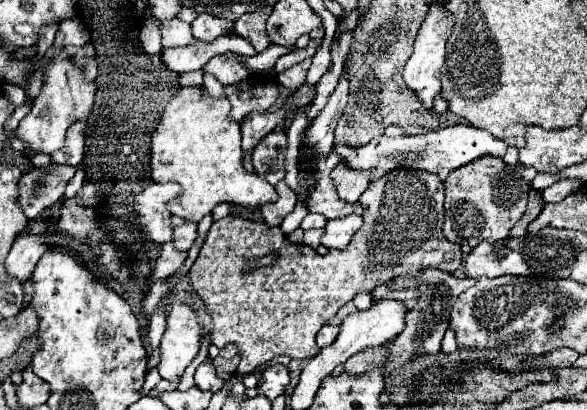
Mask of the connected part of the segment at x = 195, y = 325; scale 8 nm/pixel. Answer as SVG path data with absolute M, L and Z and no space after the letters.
M170 296L166 300L166 330L160 340L158 372L166 380L178 380L184 368L198 354L204 326L196 310Z

